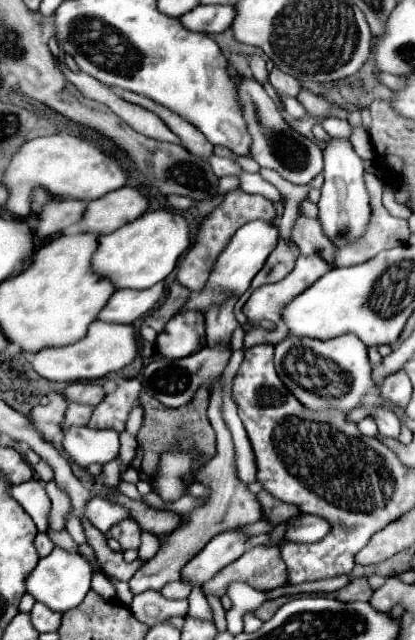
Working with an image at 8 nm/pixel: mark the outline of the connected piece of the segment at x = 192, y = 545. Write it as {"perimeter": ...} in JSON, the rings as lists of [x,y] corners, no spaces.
{"perimeter":[[[217,383],[213,387],[213,393],[211,393],[211,401],[209,401],[209,409],[207,409],[207,417],[209,417],[209,423],[211,427],[215,429],[217,433],[217,455],[207,461],[199,473],[197,473],[197,481],[205,487],[209,487],[209,503],[205,507],[197,507],[189,513],[185,513],[185,519],[187,523],[183,523],[183,527],[177,527],[167,543],[159,549],[159,553],[143,563],[139,567],[139,571],[129,579],[129,589],[133,595],[139,595],[147,589],[155,589],[155,591],[161,591],[161,587],[165,583],[171,583],[171,581],[179,581],[179,573],[181,573],[181,567],[191,561],[203,547],[205,543],[215,537],[219,531],[227,531],[227,529],[233,529],[233,527],[241,527],[241,525],[249,525],[249,523],[255,523],[255,521],[261,521],[263,515],[261,515],[261,507],[255,499],[255,495],[251,495],[247,491],[247,485],[243,485],[237,475],[235,475],[235,449],[233,449],[233,439],[231,439],[231,433],[229,429],[225,427],[225,421],[221,417],[221,385]]]}

